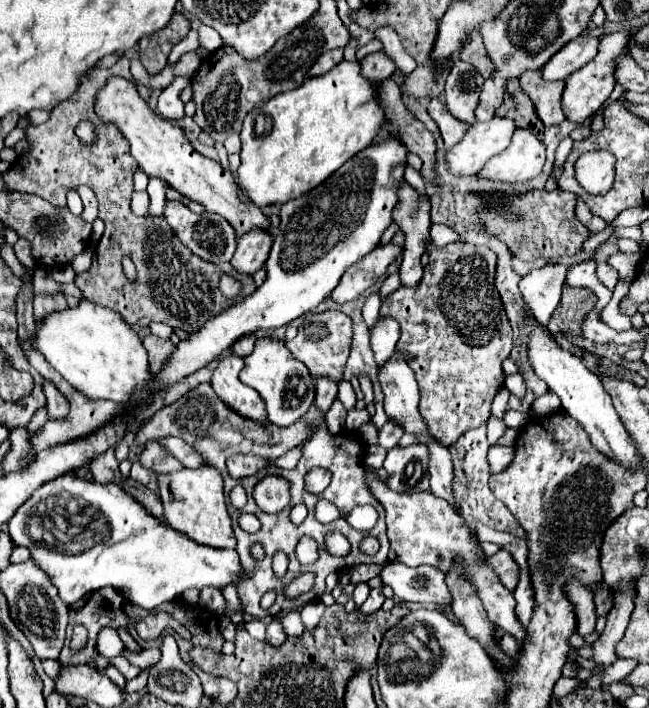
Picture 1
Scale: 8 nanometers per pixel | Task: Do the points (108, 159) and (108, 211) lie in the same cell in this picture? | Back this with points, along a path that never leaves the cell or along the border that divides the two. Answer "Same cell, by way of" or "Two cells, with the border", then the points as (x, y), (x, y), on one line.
Same cell, by way of (104, 185)

